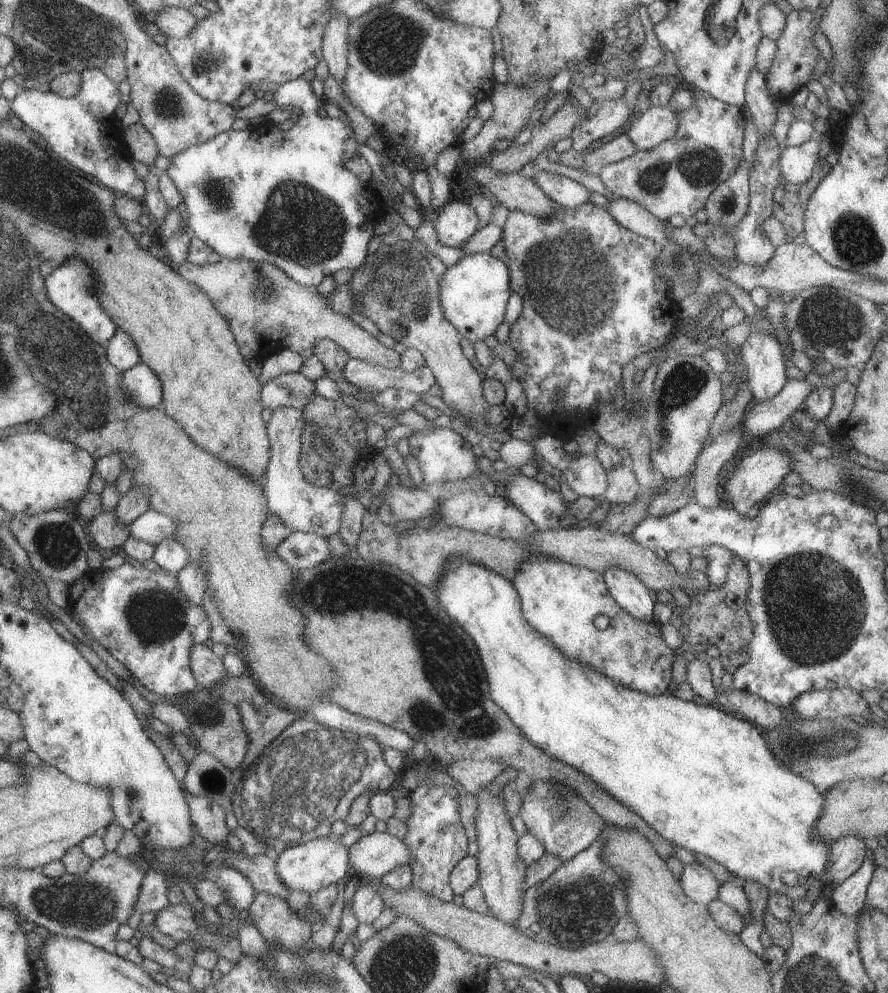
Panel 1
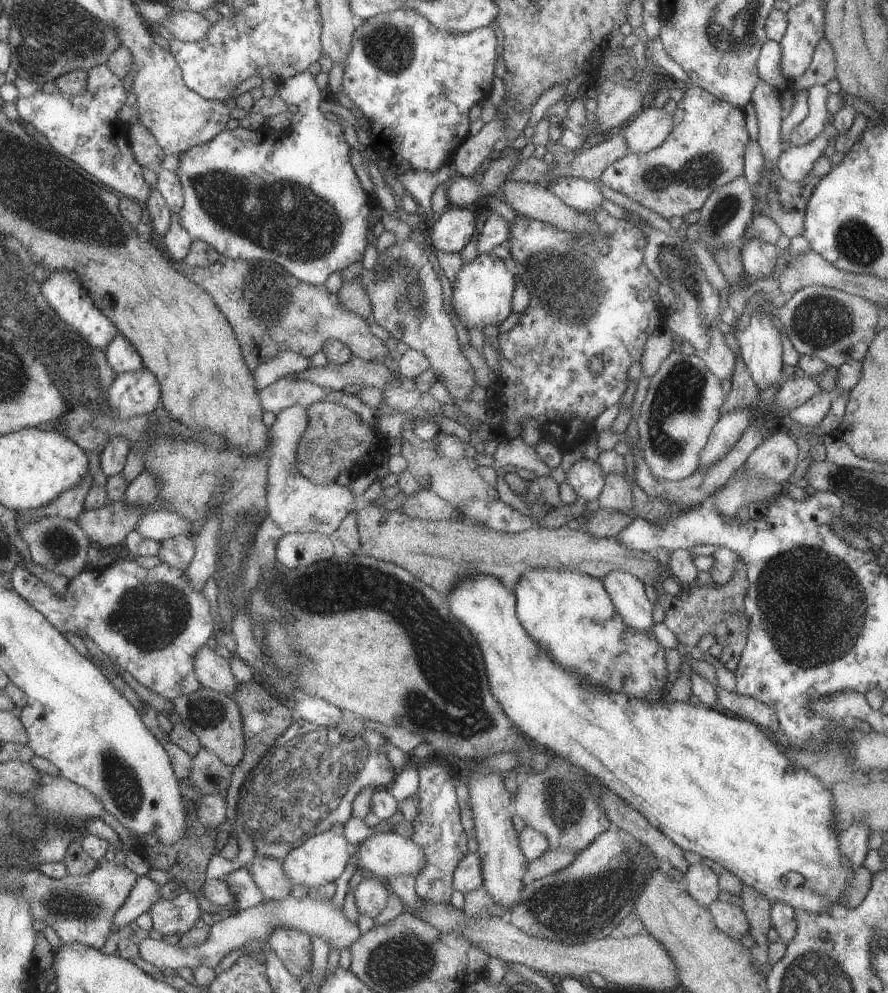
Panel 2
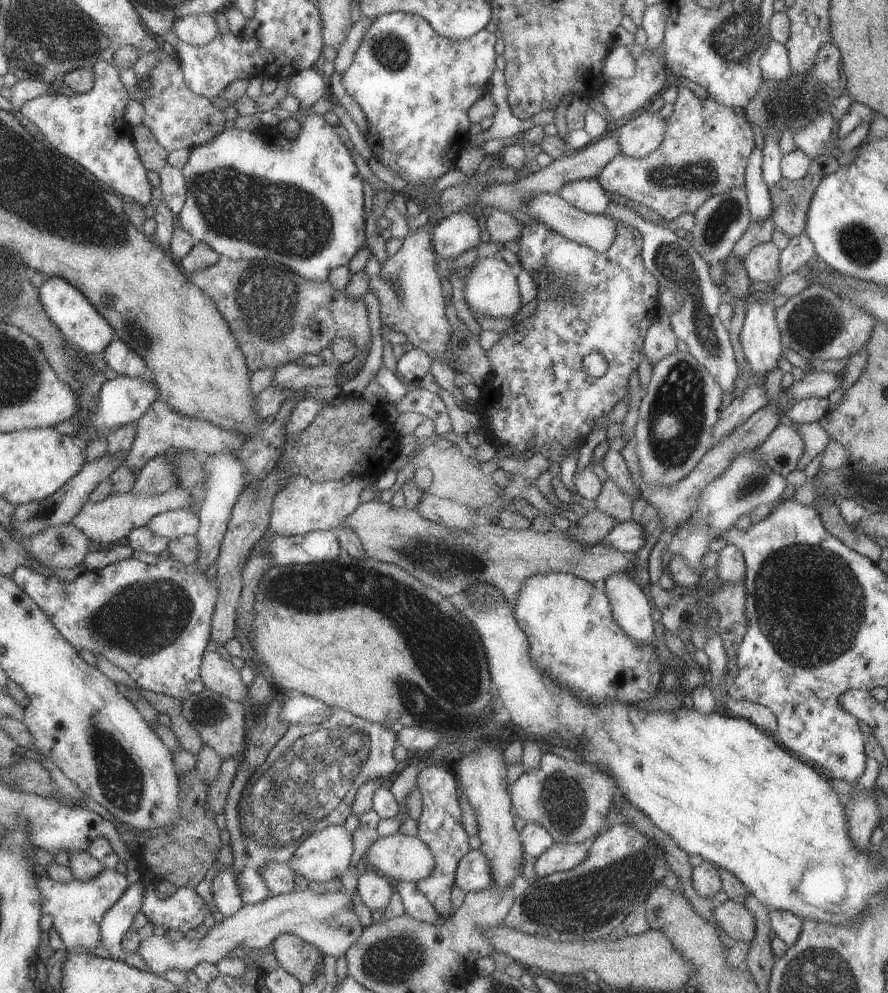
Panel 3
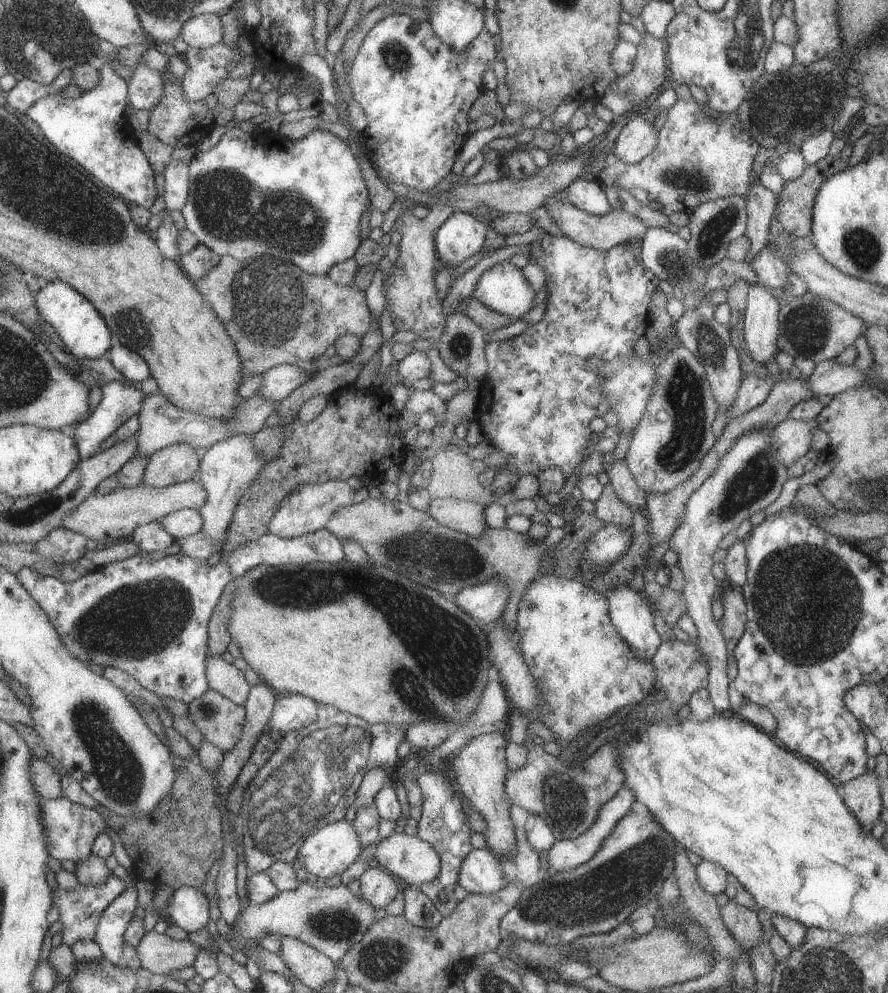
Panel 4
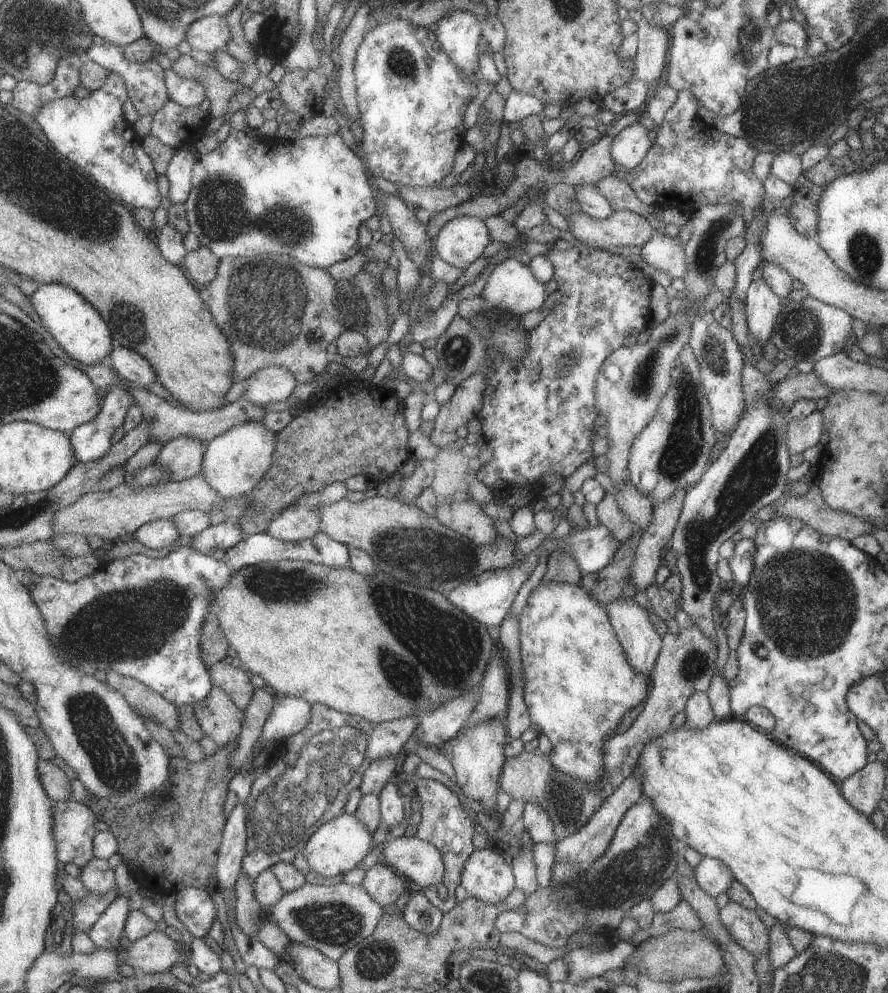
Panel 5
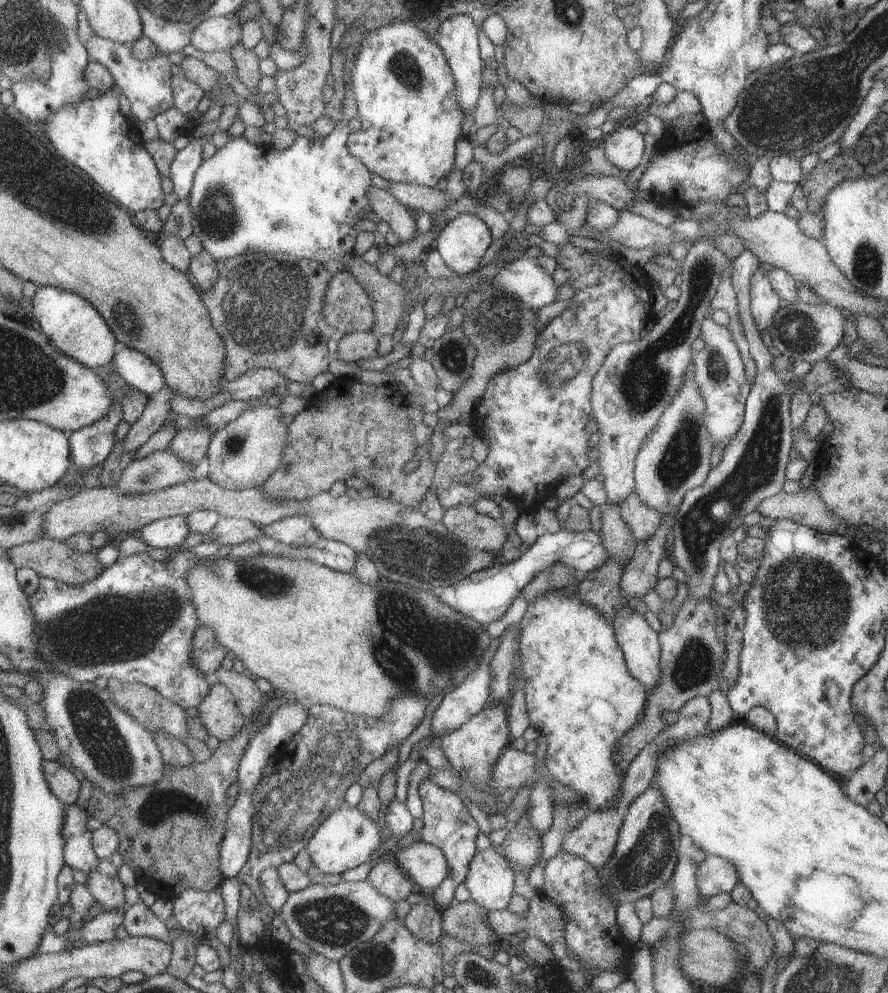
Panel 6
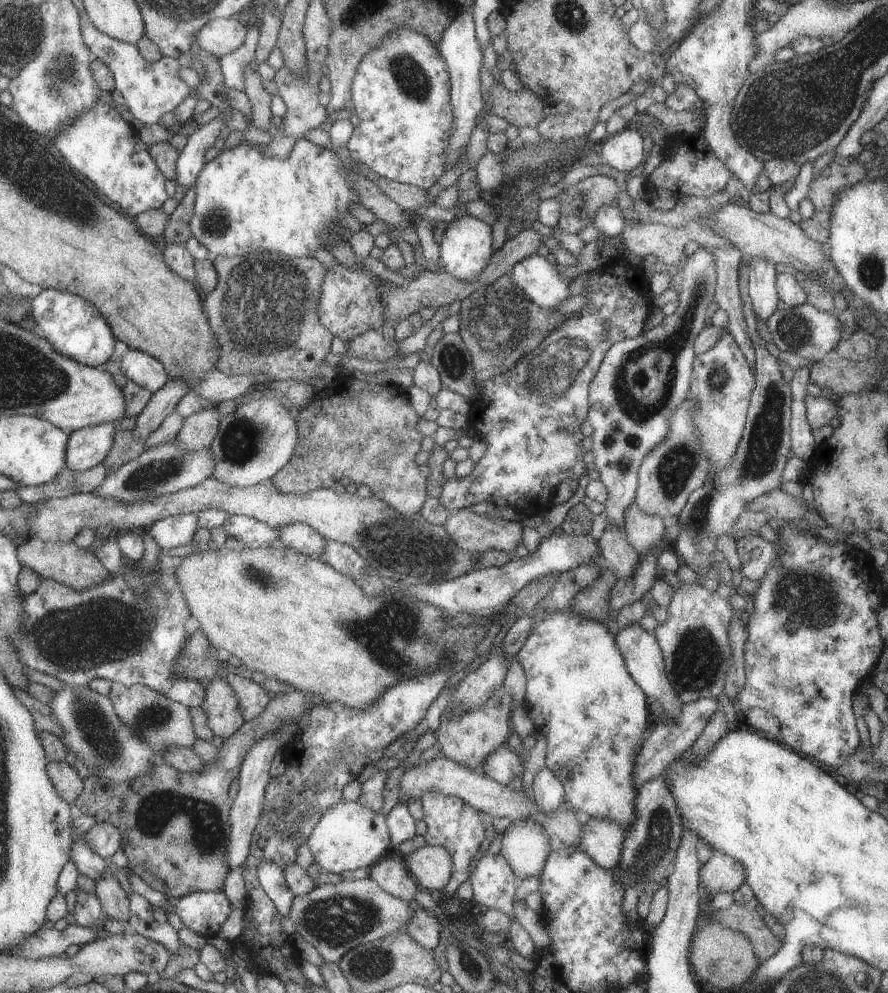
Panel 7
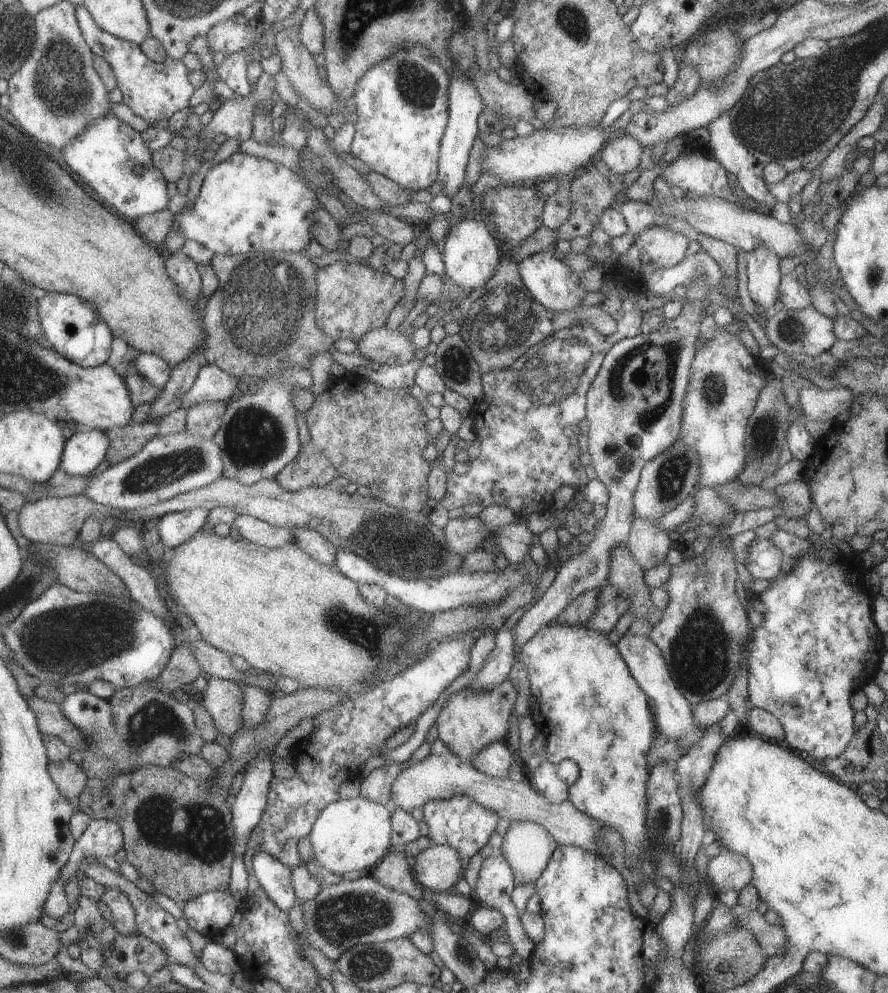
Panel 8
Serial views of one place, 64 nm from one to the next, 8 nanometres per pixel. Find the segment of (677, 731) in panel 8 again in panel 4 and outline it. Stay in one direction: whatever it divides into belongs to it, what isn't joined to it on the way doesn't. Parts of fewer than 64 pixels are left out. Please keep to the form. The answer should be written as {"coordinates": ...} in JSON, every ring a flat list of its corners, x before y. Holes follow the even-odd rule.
{"coordinates":[[625,584,611,586,605,594,608,616,621,640,639,660,651,660,660,645,648,606,639,591]]}

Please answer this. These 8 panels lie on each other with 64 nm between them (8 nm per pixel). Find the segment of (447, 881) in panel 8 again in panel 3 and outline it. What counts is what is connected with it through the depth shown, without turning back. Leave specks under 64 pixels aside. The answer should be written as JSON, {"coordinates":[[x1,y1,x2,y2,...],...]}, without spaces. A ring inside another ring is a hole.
{"coordinates":[[398,832,377,838,365,850,367,868,377,870,392,882,417,882,431,874,435,866,429,848,416,836]]}

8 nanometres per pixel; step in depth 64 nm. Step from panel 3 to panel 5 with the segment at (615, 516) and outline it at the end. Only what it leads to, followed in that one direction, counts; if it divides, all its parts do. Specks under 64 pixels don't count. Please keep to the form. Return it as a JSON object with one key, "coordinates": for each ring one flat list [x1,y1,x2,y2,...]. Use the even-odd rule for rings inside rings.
{"coordinates":[[607,491,596,504,596,516,599,523,611,532,617,544,623,545,627,538,631,538,633,524,631,520,619,510,613,491]]}

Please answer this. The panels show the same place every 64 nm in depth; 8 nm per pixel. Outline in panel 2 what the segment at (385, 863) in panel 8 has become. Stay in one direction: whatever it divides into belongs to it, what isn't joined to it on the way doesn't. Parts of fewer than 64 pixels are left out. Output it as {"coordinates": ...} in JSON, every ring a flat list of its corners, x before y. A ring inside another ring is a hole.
{"coordinates":[[363,876,353,892,357,912,372,919,385,908,387,896,391,893,383,880,371,876]]}

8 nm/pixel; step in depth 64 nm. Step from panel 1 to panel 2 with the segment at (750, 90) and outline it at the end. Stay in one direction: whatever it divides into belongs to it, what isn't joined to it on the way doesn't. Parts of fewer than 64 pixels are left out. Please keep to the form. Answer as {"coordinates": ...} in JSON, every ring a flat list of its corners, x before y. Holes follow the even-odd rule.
{"coordinates":[[757,78,757,84,753,84,749,103,755,113,757,123,757,142,762,156,767,162,767,168,777,167,777,158,783,146,779,141,779,124,782,117,779,112,780,102,777,100,777,90,769,86,767,82]]}

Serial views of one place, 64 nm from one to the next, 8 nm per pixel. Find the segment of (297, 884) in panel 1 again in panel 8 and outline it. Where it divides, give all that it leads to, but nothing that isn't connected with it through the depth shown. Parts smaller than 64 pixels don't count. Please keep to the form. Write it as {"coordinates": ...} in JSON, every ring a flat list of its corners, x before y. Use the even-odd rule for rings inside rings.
{"coordinates":[[363,797,339,799,327,804,317,815,308,837,312,856,333,874,355,870,370,871,379,858,391,848,391,811,388,806,375,804]]}

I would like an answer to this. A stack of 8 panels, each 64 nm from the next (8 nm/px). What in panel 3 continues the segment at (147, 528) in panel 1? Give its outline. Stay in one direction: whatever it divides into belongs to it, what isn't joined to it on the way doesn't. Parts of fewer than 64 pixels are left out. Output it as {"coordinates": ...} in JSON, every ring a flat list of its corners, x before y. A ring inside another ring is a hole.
{"coordinates":[[187,509,161,512,151,516,149,522,145,522,145,528,149,528,153,534,167,540,193,535,199,525,198,516]]}

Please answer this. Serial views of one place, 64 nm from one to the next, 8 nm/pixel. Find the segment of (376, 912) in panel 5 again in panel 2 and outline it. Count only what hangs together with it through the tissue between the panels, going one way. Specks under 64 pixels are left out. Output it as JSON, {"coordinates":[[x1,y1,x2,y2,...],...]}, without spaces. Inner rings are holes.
{"coordinates":[[290,894,285,900,261,901,247,910,238,910,233,916,222,917,216,923,209,923,209,936,203,944,193,946,193,948,179,948,177,945,169,945,163,942,157,935,150,935,143,939,140,944,141,957,145,962,153,964,160,971,165,968,173,968,178,971,180,968,195,968,196,966,206,966,215,968,219,961,231,950,242,950,243,946,251,942,267,942,269,934,277,928,295,928,309,938,319,936,329,948,342,950,351,946,359,938,357,923,347,920,341,912,339,906,333,906,330,900,313,900,309,895,305,898,293,898]]}

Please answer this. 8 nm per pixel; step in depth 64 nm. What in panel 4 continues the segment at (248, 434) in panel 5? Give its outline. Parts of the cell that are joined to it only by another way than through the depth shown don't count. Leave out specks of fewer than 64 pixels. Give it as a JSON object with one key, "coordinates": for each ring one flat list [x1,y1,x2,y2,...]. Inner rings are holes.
{"coordinates":[[235,434,227,440,211,444,207,450,199,452,196,477,203,486,204,504,197,510,197,514,203,520,201,530,199,530,199,532,203,532,203,536,207,536,209,540,219,540,225,534,239,496,247,490,247,486,251,484,263,465,257,448,251,442,251,436,245,436,245,434]]}

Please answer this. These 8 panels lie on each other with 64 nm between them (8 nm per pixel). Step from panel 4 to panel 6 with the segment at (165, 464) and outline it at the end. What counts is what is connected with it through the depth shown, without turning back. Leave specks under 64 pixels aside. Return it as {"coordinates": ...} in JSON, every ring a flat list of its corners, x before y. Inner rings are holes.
{"coordinates":[[189,426,176,434,170,440,167,450,169,454,173,452,175,458,179,458,181,462,189,462,195,468,206,454,207,444,212,437,213,430,205,428,205,426]]}

